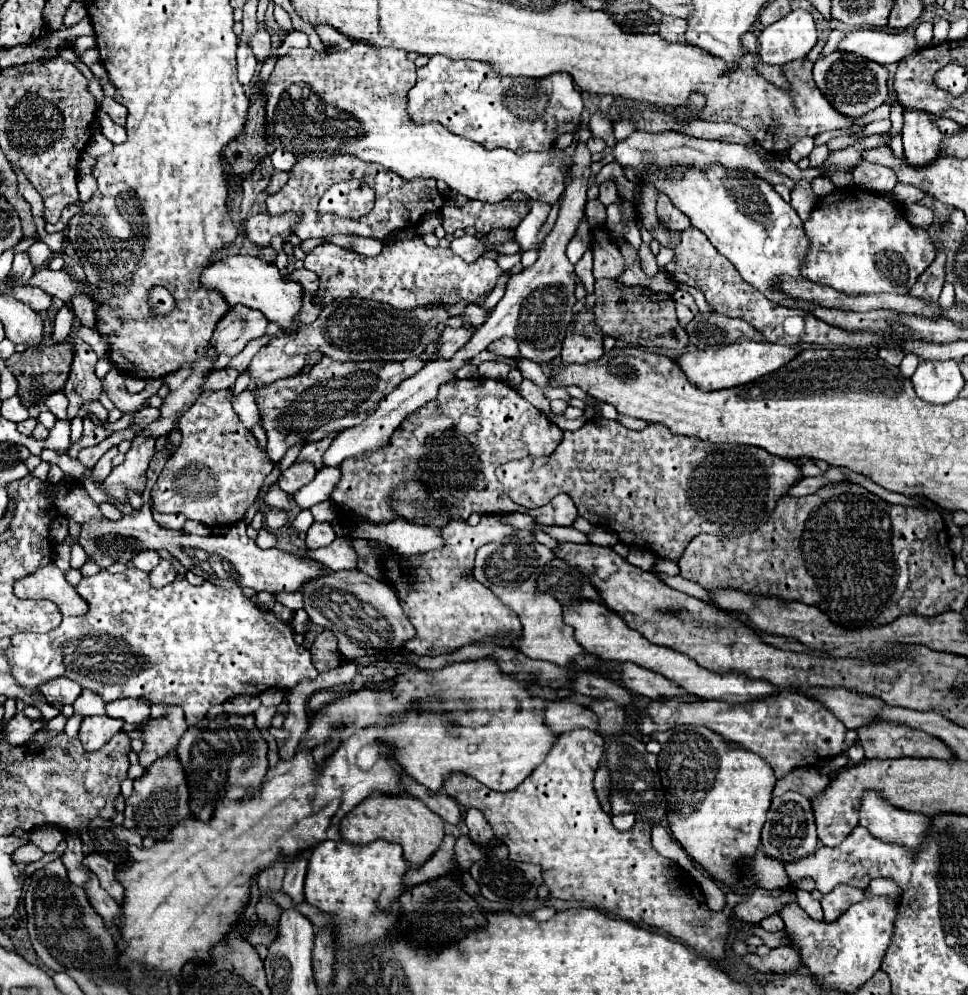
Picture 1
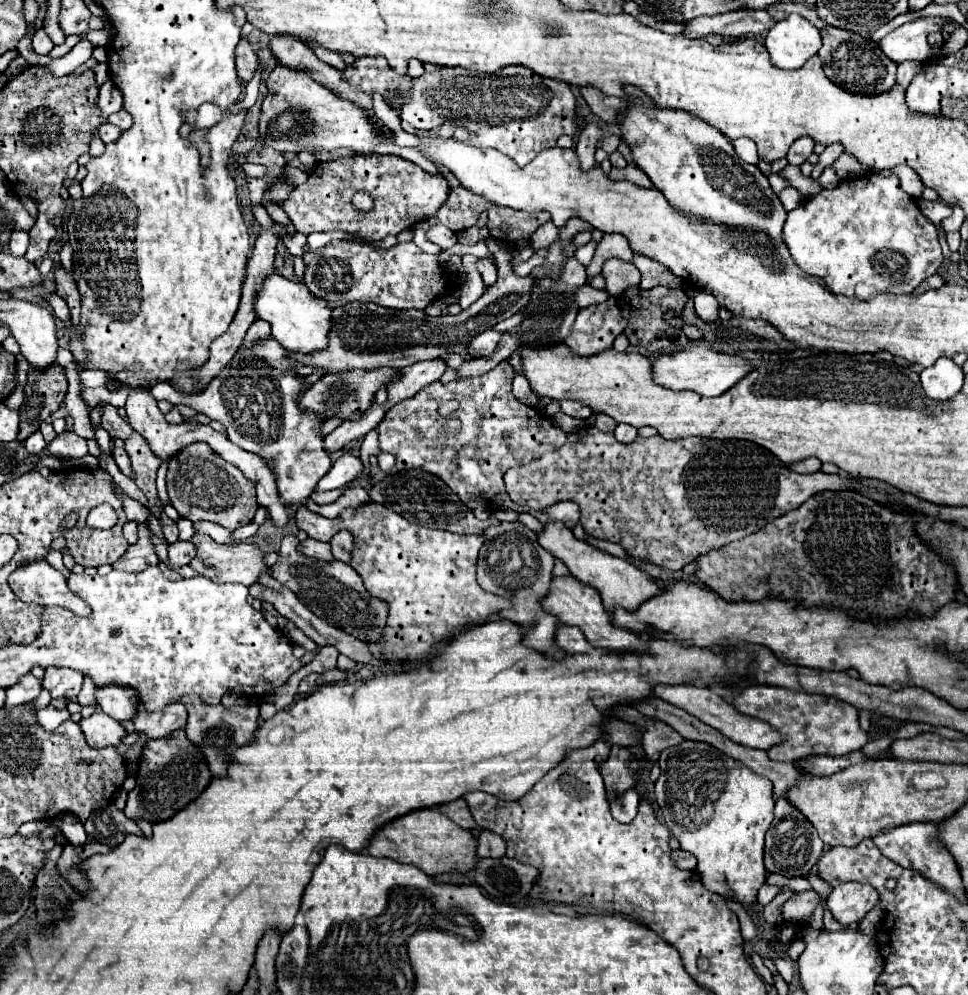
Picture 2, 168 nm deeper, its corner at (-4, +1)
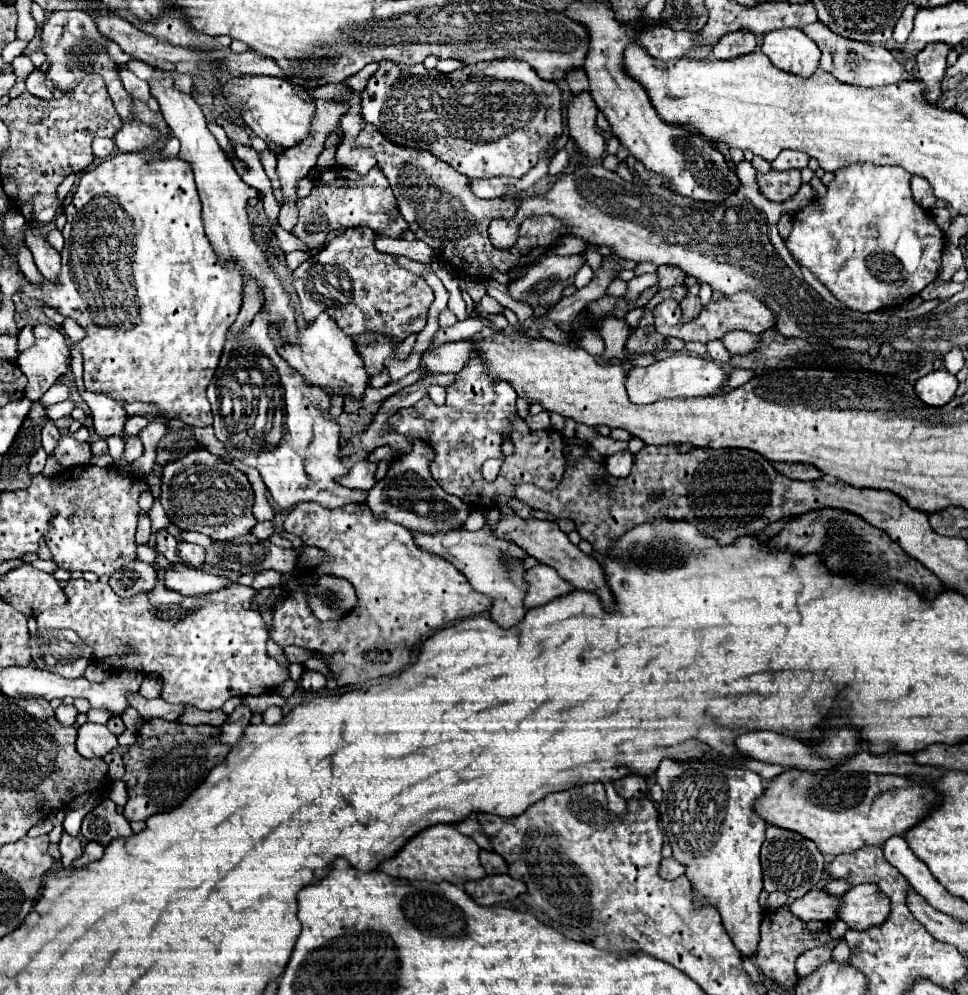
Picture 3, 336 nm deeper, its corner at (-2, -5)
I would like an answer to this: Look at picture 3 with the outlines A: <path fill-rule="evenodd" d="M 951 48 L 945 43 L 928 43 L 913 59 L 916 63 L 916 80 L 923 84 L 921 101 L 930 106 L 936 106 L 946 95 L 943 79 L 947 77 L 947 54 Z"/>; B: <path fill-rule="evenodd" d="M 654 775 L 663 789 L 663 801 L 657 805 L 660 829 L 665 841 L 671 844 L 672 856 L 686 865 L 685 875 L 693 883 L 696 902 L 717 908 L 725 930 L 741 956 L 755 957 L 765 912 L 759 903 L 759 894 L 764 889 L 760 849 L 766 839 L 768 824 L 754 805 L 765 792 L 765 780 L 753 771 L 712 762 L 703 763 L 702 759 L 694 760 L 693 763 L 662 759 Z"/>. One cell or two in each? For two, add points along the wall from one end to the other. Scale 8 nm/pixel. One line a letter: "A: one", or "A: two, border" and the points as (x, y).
A: one
B: one

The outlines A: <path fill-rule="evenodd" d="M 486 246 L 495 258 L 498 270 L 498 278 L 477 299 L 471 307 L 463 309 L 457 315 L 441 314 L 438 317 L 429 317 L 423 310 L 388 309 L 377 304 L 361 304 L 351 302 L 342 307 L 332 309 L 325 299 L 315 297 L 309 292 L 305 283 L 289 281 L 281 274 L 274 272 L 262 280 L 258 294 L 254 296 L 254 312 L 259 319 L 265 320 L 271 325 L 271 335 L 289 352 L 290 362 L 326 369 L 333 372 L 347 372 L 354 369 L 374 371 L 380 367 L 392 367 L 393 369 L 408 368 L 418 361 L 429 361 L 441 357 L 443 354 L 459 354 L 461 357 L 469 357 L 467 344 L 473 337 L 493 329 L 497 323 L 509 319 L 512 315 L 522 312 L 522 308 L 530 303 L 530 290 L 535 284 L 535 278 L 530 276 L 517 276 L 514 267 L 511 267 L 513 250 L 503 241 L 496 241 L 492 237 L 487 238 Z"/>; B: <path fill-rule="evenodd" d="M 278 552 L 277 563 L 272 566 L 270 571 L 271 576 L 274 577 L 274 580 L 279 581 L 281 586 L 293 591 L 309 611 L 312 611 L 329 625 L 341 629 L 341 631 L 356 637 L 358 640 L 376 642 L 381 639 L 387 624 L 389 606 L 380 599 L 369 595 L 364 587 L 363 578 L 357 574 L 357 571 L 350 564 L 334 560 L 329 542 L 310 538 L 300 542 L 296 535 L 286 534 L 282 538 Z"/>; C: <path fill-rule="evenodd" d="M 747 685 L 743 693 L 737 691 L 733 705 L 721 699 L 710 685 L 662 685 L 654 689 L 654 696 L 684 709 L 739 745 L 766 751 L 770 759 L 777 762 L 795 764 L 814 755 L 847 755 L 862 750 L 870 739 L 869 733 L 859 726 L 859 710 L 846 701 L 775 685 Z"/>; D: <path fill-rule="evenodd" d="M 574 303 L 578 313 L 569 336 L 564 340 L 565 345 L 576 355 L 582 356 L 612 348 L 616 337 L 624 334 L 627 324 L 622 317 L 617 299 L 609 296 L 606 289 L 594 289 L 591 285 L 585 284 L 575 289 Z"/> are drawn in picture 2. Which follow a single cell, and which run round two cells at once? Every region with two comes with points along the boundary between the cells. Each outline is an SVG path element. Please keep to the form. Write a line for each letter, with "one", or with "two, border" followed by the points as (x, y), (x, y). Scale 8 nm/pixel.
A: two, border (332, 309), (327, 346), (308, 354), (291, 351), (289, 353)
B: two, border (300, 542), (296, 547), (307, 556), (320, 560), (334, 560)
C: two, border (734, 704), (744, 715), (768, 722), (781, 734), (782, 740), (766, 751)
D: two, border (610, 296), (600, 303), (591, 304), (578, 310)

